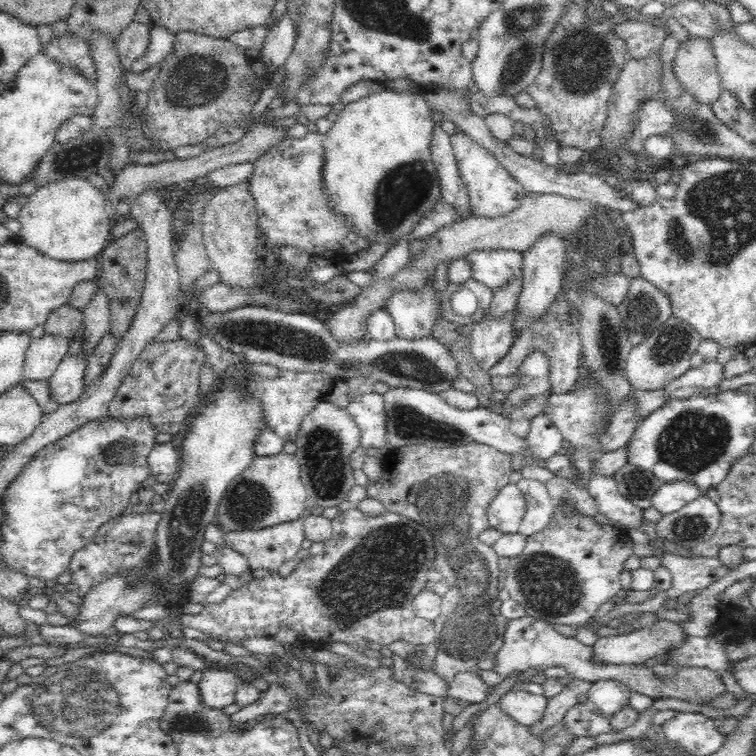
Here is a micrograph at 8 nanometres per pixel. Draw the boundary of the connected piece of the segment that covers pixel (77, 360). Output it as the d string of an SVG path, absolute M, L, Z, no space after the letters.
M68 353L49 379L50 395L60 405L76 400L85 392L87 359L83 354Z

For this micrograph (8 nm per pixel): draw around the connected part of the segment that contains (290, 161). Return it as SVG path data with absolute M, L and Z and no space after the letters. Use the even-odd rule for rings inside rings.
M307 132L301 138L286 137L253 161L253 175L248 191L254 197L260 232L278 249L281 245L297 246L310 255L342 265L351 255L369 248L371 242L357 236L350 225L326 205L322 187L323 142L325 135Z

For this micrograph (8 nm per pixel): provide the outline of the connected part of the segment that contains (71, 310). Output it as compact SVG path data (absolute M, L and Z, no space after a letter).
M64 304L56 308L45 323L46 333L74 339L83 328L84 314L80 309Z

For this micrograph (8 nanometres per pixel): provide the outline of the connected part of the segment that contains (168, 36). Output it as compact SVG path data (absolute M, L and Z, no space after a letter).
M151 24L148 49L135 60L131 70L138 73L160 64L174 47L174 36L167 28L159 24Z

